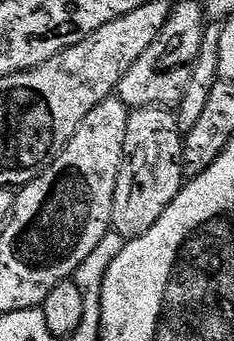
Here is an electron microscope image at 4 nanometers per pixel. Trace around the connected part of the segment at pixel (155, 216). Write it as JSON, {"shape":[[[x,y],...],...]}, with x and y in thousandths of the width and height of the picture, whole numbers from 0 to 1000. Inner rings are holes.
{"shape":[[[675,314],[556,326],[517,496],[483,572],[474,660],[479,677],[504,680],[521,707],[547,710],[628,686],[628,674],[697,639],[714,604],[748,592],[799,528],[782,487],[786,425],[752,326]]]}

